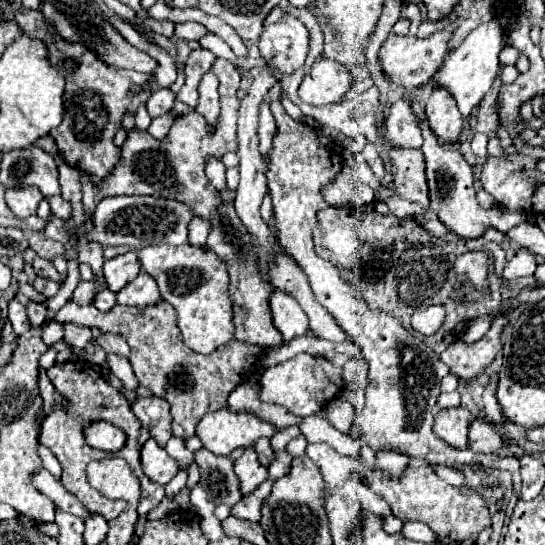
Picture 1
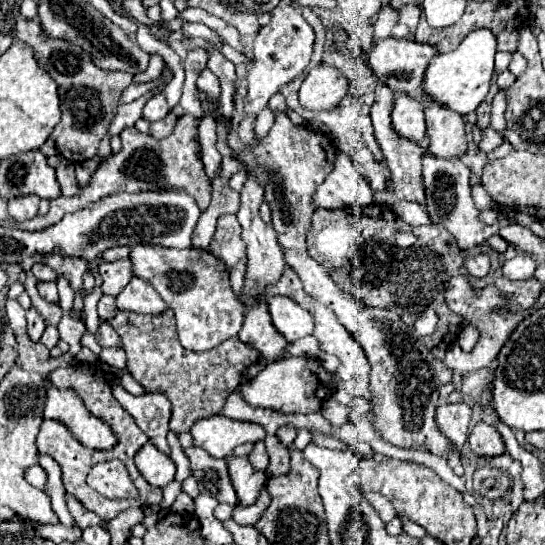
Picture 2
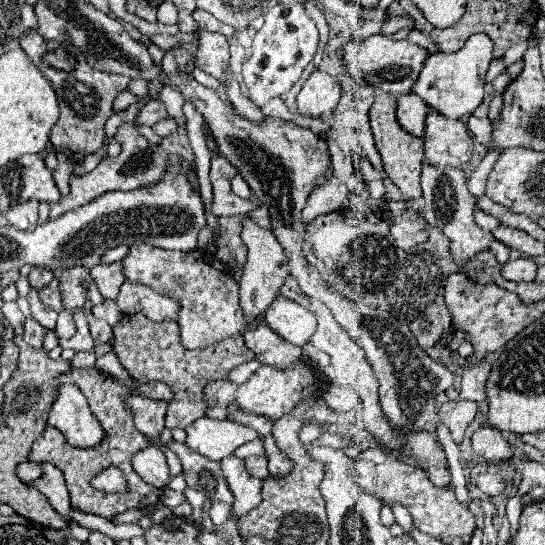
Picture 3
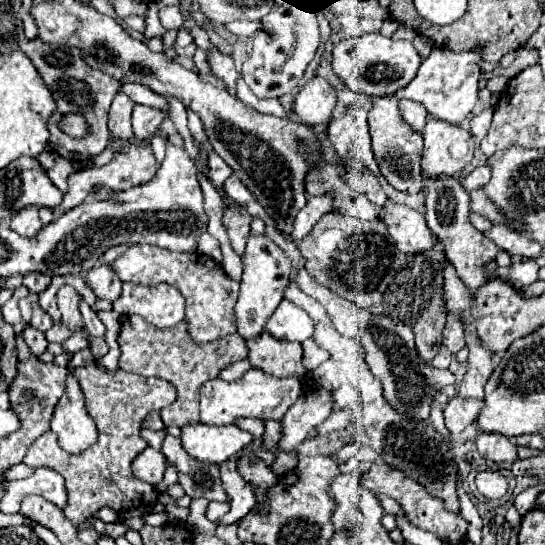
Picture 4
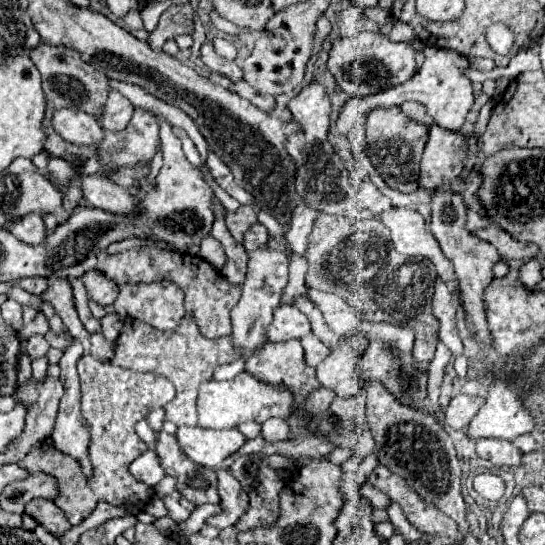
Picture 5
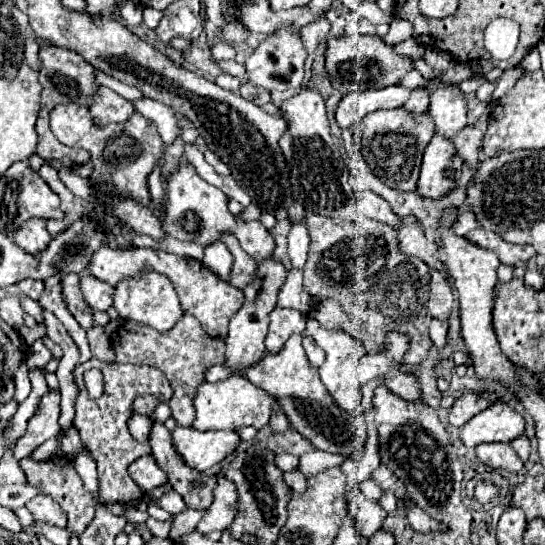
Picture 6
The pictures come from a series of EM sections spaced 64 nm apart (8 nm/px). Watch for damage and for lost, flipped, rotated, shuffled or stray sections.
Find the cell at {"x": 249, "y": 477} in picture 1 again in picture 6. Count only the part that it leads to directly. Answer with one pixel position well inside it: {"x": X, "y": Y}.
{"x": 224, "y": 510}

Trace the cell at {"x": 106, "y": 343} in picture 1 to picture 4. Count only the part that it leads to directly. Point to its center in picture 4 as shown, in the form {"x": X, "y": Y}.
{"x": 95, "y": 326}

